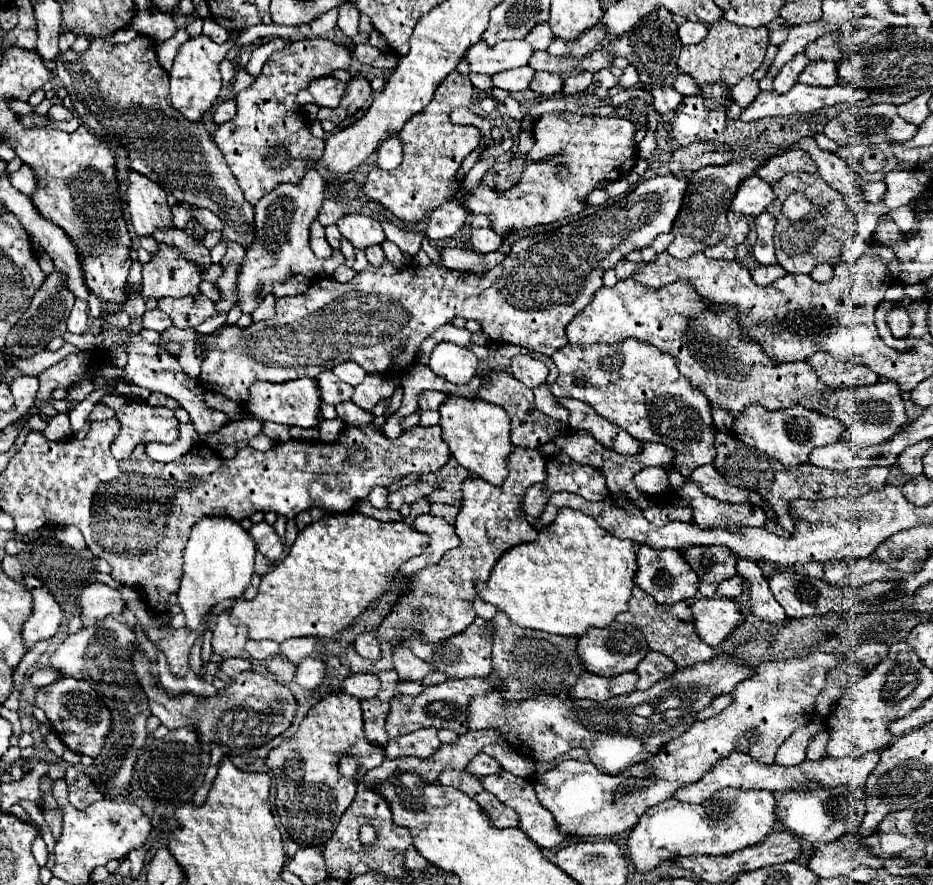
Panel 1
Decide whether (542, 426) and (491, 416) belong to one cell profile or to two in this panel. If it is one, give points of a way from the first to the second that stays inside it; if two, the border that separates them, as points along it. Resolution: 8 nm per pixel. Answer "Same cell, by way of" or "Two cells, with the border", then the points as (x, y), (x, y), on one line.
Two cells, with the border (476, 395), (488, 401), (488, 404), (495, 404), (503, 408), (504, 412), (507, 412), (508, 418), (511, 420), (511, 443), (514, 446)

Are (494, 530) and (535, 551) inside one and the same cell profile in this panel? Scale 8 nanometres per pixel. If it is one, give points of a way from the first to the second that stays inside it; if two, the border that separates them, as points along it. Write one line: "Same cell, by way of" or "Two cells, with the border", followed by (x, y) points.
Two cells, with the border (476, 596), (476, 580), (488, 581), (489, 575), (499, 557), (505, 551), (515, 547), (515, 545), (535, 541), (538, 537), (538, 530)

